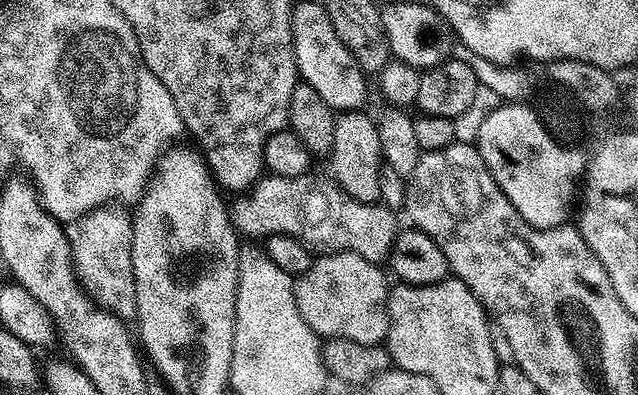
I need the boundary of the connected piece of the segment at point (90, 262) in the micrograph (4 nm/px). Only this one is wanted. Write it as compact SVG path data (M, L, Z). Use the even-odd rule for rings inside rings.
M118 205L100 206L65 224L74 274L78 276L82 290L98 306L123 321L133 320L136 315L136 281L132 273L133 228L131 212Z

